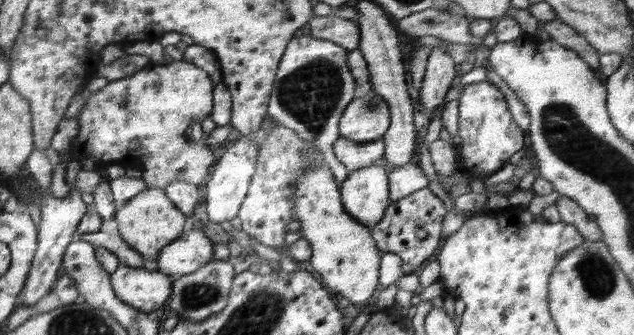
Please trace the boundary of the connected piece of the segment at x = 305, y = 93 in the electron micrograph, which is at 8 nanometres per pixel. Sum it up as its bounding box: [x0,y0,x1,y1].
[269,33,359,187]

